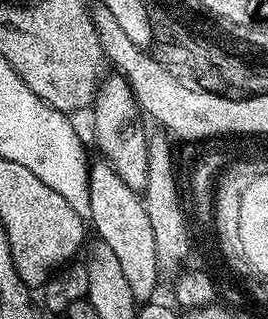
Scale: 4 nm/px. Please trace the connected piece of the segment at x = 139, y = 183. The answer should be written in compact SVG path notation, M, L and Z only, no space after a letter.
M121 75L107 76L98 86L98 94L94 97L92 114L94 113L94 137L98 140L98 149L103 158L124 179L124 183L135 191L145 190L148 183L148 138L142 129L130 125L140 110L134 100L134 92L130 84Z

